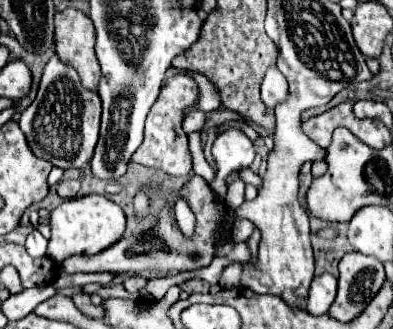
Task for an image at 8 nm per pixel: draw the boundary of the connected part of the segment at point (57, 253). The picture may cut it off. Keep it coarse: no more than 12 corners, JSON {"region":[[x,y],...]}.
{"region":[[103,195],[51,211],[47,255],[95,255],[119,241],[125,213]]}

